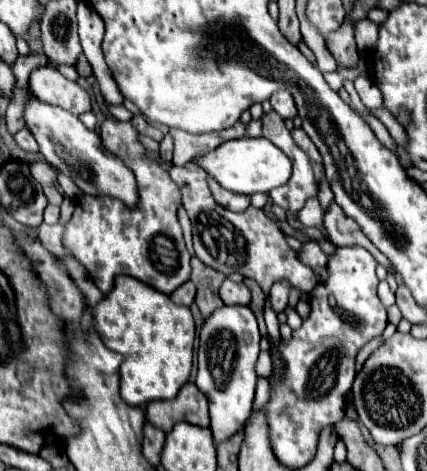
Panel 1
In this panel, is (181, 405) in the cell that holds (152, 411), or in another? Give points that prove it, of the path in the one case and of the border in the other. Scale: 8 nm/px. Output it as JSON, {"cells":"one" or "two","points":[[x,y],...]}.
{"cells":"one","points":[[167,410]]}

